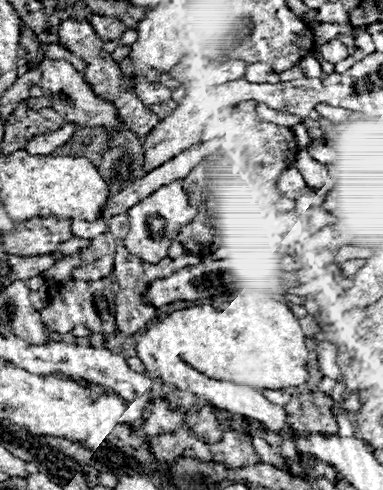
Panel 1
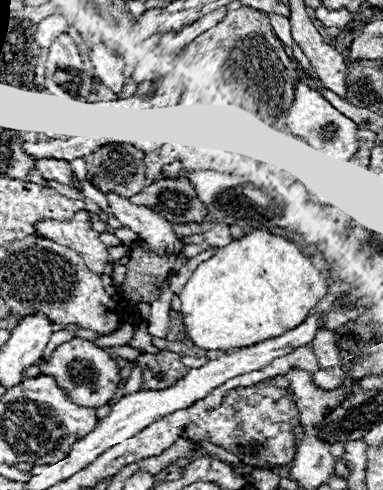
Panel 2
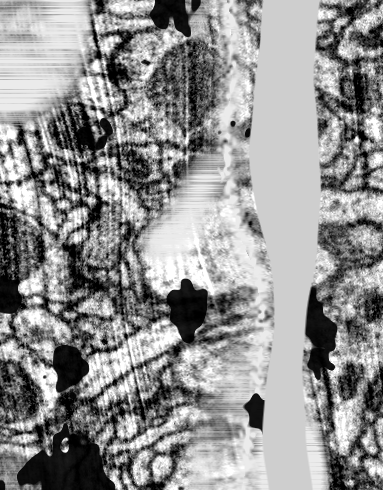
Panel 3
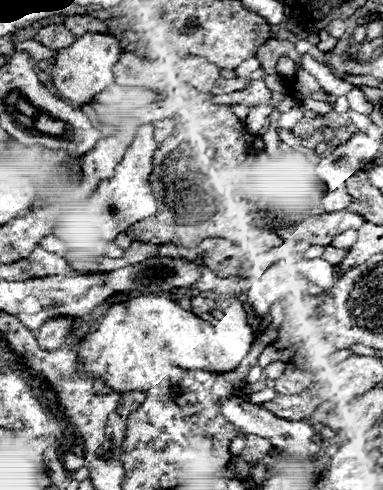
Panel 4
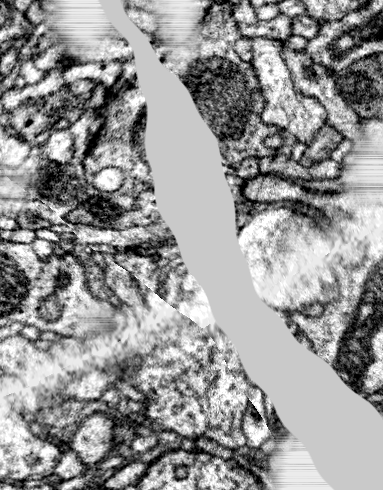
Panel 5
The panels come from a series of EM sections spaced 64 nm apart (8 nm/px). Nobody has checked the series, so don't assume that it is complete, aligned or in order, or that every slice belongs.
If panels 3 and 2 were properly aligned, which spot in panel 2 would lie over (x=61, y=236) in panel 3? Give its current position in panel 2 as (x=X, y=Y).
(x=102, y=269)

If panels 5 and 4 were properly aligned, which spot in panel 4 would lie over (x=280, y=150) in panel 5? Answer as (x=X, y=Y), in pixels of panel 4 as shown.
(x=139, y=236)

